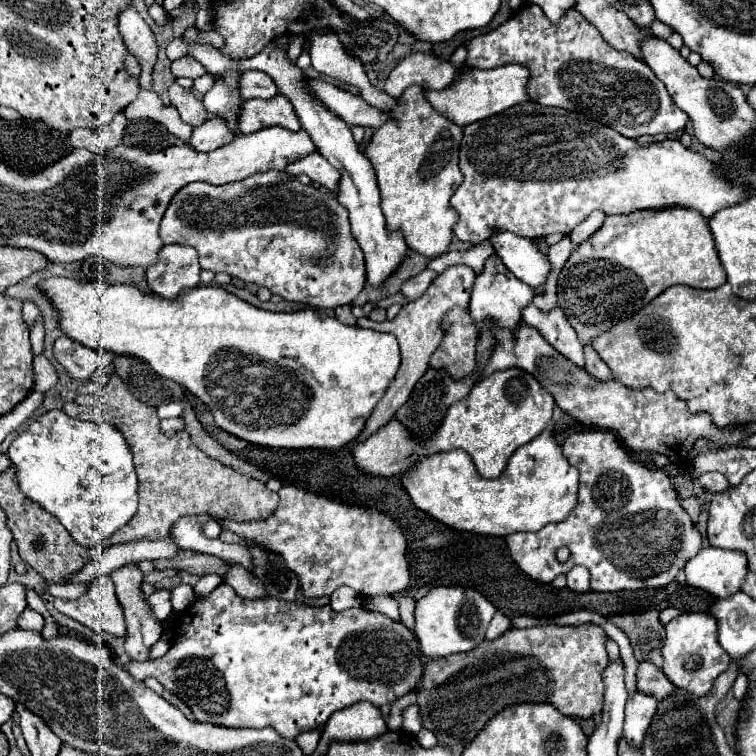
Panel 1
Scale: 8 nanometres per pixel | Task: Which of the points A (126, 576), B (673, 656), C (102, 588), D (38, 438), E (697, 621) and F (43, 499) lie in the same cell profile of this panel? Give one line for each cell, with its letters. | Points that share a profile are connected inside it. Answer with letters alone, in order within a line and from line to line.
A
B E
C
D F

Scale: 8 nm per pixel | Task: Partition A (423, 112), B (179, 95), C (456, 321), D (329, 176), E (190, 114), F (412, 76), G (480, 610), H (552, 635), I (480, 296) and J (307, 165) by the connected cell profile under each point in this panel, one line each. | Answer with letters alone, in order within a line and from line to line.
A
B E
C
D J
F
G
H
I

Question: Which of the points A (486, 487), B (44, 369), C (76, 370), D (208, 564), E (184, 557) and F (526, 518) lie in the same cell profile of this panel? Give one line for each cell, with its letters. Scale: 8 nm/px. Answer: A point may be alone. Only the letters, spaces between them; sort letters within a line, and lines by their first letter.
A F
B
C
D E

